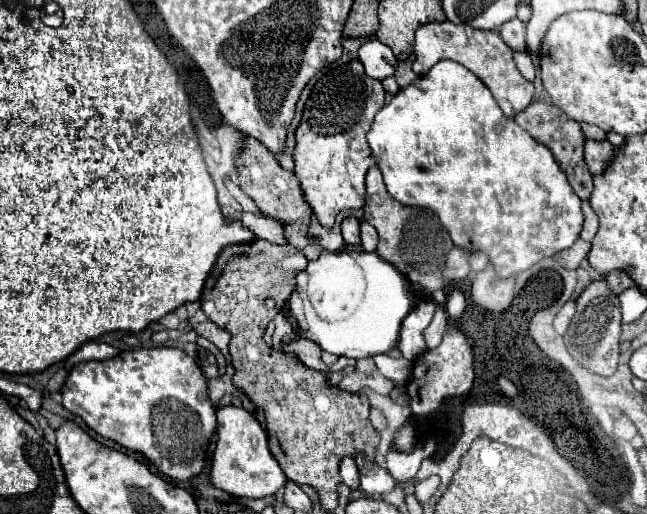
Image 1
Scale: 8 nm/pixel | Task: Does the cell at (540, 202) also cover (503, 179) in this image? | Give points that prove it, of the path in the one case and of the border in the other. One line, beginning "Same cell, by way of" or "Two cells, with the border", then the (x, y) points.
Same cell, by way of (530, 191)

